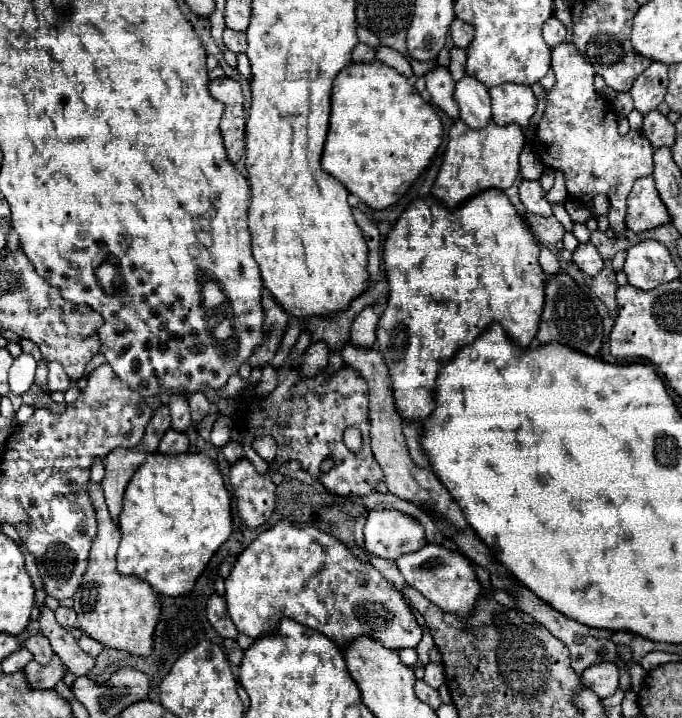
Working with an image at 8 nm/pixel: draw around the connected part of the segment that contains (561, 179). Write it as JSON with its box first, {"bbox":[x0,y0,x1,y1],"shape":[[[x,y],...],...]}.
{"bbox":[547,170,567,202],"shape":[[[555,170],[555,184],[547,192],[547,200],[549,202],[563,202],[565,196],[567,196],[567,190],[565,190],[565,174],[561,170]]]}

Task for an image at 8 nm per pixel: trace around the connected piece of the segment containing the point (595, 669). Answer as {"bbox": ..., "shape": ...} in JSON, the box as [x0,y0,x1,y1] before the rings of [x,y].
{"bbox":[581,662,619,698],"shape":[[[599,662],[589,666],[583,674],[581,674],[581,682],[593,690],[599,698],[607,698],[611,694],[615,694],[615,690],[619,688],[619,674],[617,674],[617,666],[613,662]]]}

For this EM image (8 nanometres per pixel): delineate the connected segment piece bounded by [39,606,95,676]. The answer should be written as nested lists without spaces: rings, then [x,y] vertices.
[[[47,606],[39,608],[39,626],[41,626],[41,634],[45,634],[53,646],[53,652],[63,660],[63,664],[67,666],[67,670],[71,670],[75,676],[85,676],[89,674],[89,670],[95,664],[95,658],[91,658],[89,654],[85,654],[77,640],[63,628],[57,624],[53,610],[49,610]]]

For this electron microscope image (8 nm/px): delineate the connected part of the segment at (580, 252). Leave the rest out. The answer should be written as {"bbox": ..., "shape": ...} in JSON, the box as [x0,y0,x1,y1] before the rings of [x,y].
{"bbox":[573,244,603,276],"shape":[[[579,244],[573,252],[573,262],[589,276],[595,276],[603,268],[601,254],[595,250],[593,244]]]}

